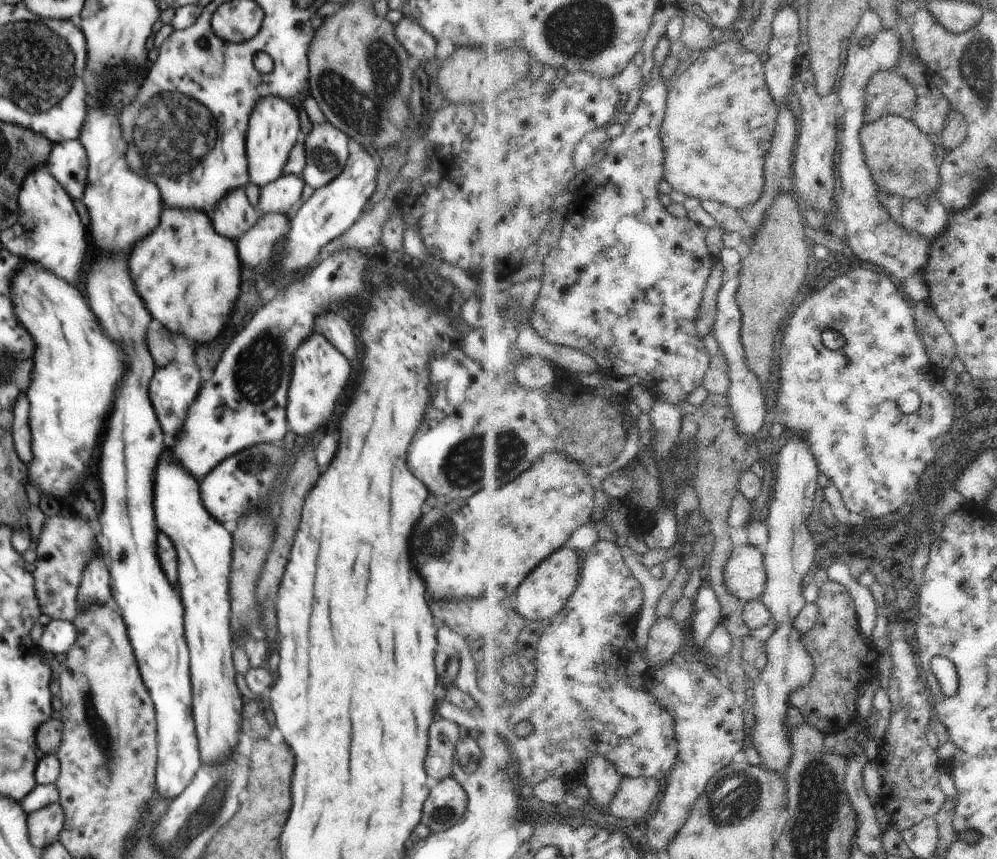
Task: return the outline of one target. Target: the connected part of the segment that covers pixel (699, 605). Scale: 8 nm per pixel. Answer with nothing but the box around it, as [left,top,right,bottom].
[690,586,723,649]

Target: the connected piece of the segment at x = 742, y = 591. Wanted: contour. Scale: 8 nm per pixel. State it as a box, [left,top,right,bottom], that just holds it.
[725,546,770,603]

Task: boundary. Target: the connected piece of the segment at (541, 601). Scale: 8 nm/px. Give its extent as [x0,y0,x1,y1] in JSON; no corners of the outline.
[517,546,580,622]

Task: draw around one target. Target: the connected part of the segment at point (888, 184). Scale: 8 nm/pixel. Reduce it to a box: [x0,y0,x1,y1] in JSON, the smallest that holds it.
[862,115,941,200]

